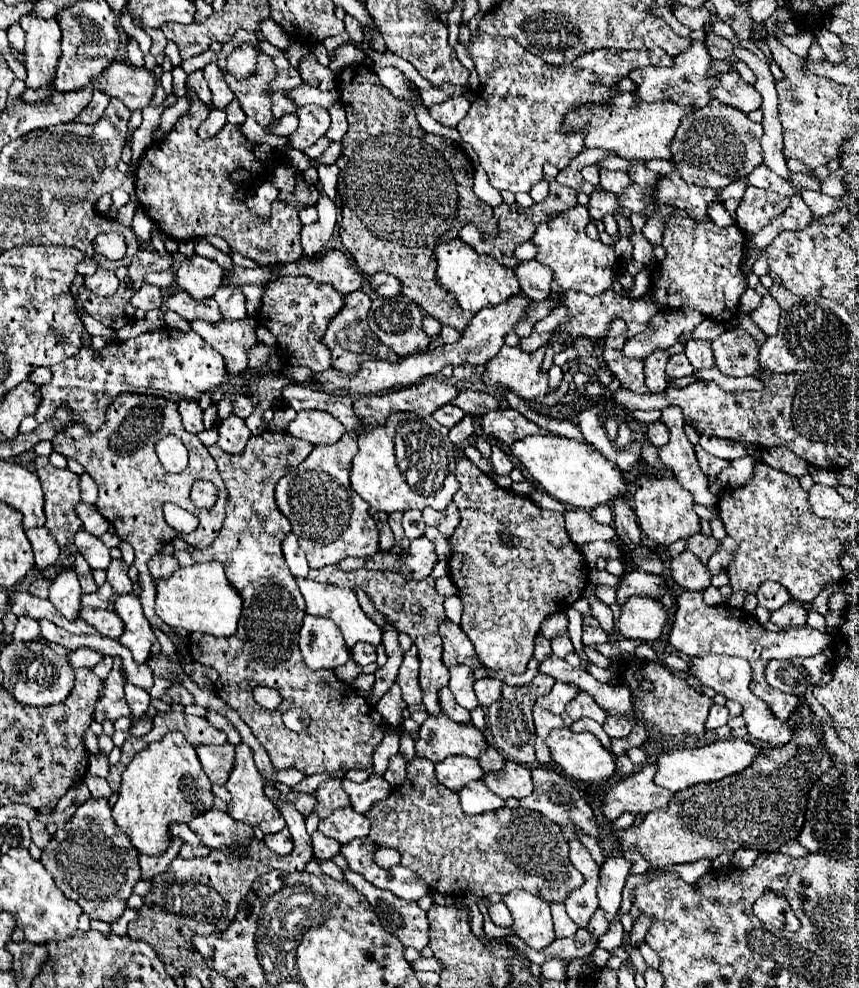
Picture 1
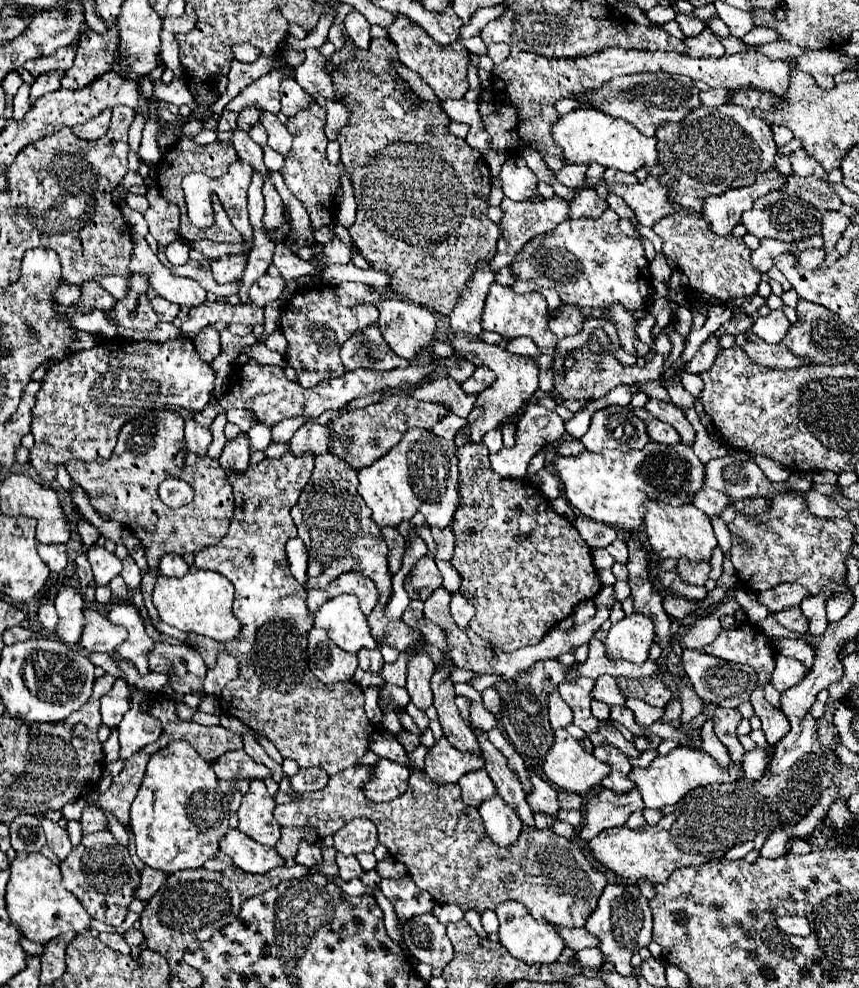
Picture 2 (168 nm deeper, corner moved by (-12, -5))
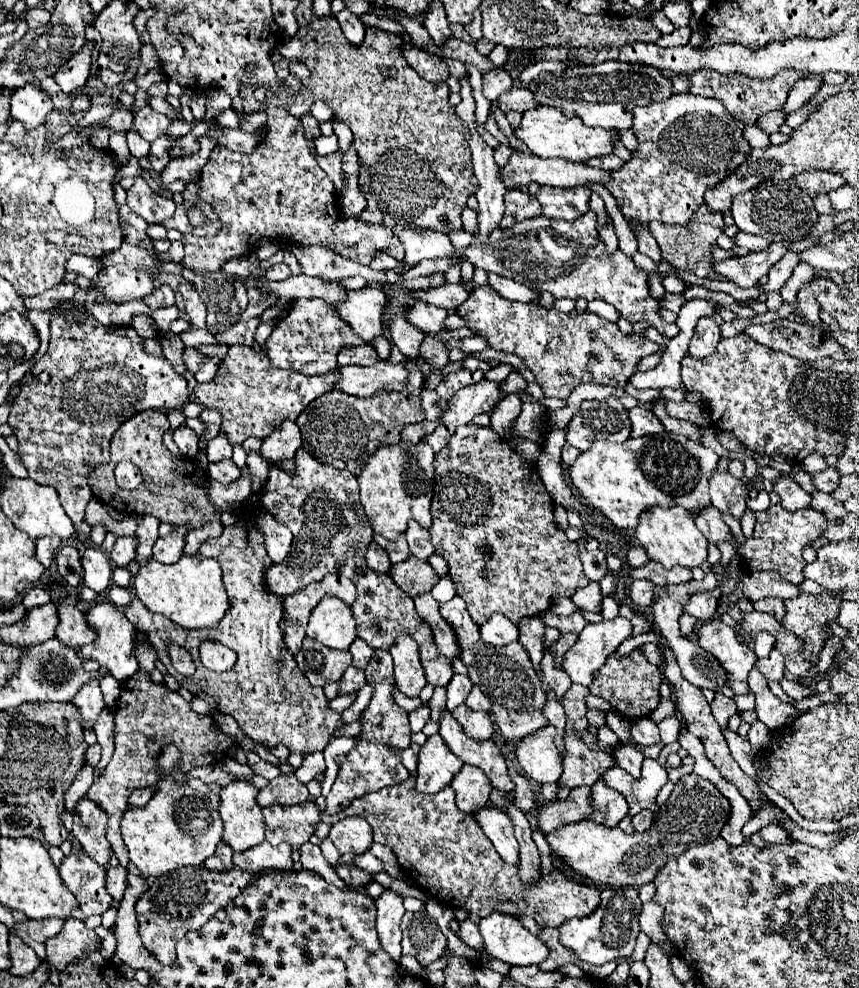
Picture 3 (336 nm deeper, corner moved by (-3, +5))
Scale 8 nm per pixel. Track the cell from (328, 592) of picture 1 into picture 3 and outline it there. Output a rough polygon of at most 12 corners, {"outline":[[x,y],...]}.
{"outline":[[324,597],[310,615],[306,635],[332,649],[356,639],[350,607]]}

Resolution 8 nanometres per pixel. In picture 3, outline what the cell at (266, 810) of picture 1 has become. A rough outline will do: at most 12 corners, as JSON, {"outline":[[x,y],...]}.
{"outline":[[250,781],[220,791],[222,839],[234,851],[264,841],[266,825]]}

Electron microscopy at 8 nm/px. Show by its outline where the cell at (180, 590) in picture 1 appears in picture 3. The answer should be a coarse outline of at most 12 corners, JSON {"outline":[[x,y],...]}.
{"outline":[[184,555],[134,575],[152,613],[214,629],[228,609],[220,565]]}

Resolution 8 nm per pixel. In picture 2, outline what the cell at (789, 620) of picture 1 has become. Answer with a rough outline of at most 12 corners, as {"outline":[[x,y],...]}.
{"outline":[[799,607],[771,613],[785,629],[807,635],[809,621]]}

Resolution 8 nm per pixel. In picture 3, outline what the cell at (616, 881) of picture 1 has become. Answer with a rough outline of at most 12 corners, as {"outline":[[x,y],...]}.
{"outline":[[604,887],[588,917],[560,927],[578,959],[630,957],[640,933],[638,889]]}

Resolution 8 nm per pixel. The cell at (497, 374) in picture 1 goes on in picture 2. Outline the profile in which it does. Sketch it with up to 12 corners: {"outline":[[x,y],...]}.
{"outline":[[447,329],[449,345],[497,375],[455,445],[479,443],[533,397],[537,365]]}

